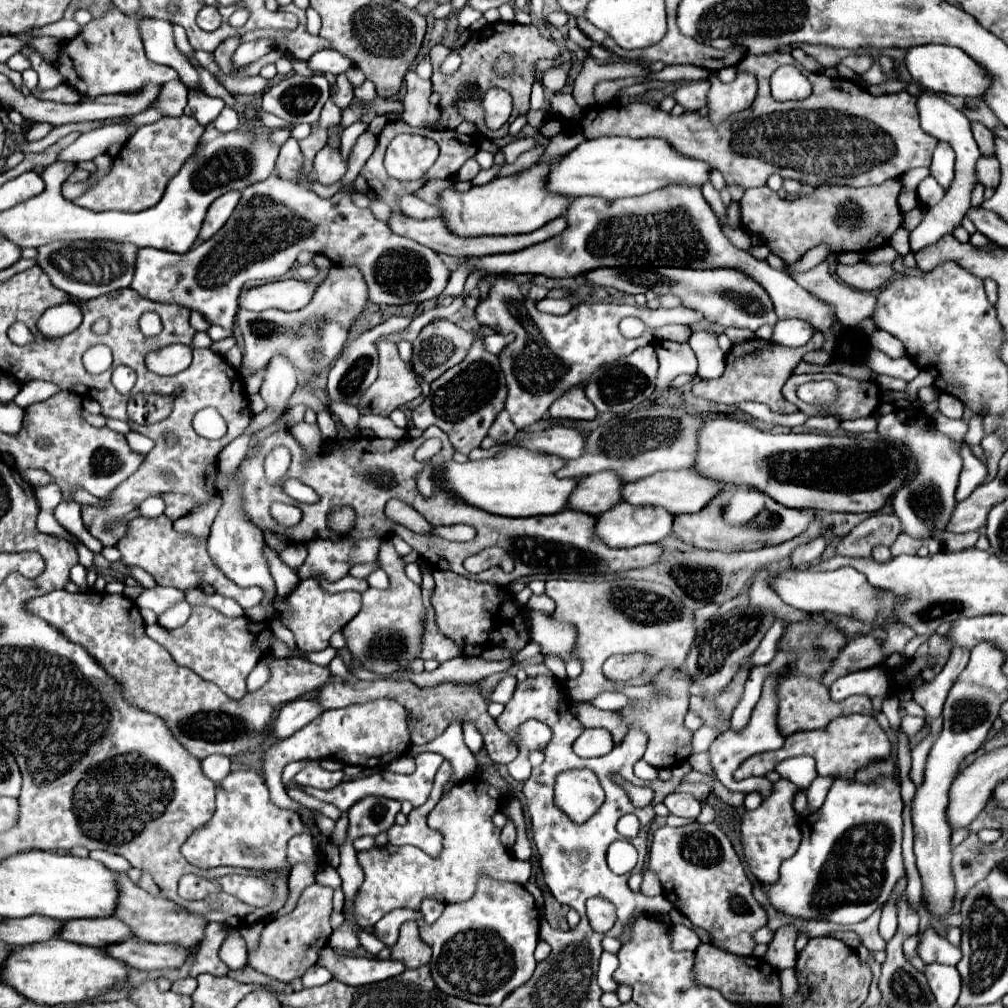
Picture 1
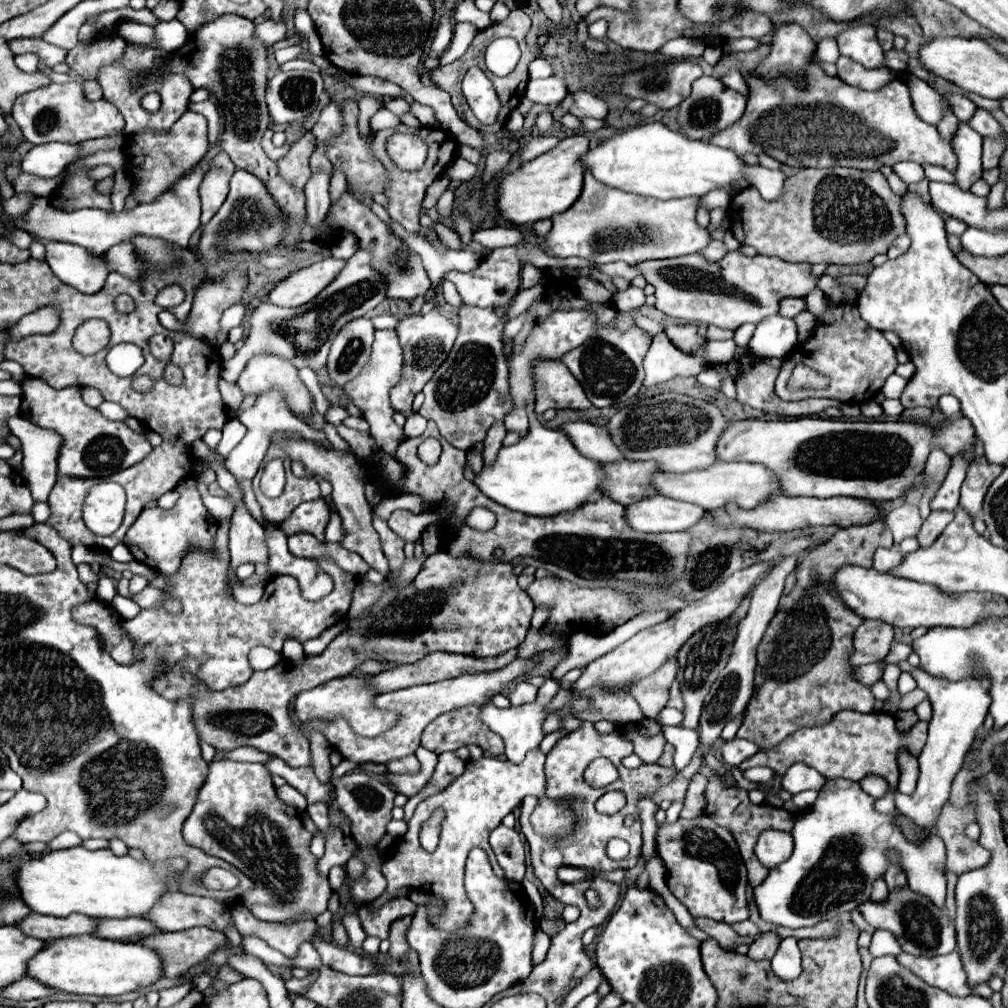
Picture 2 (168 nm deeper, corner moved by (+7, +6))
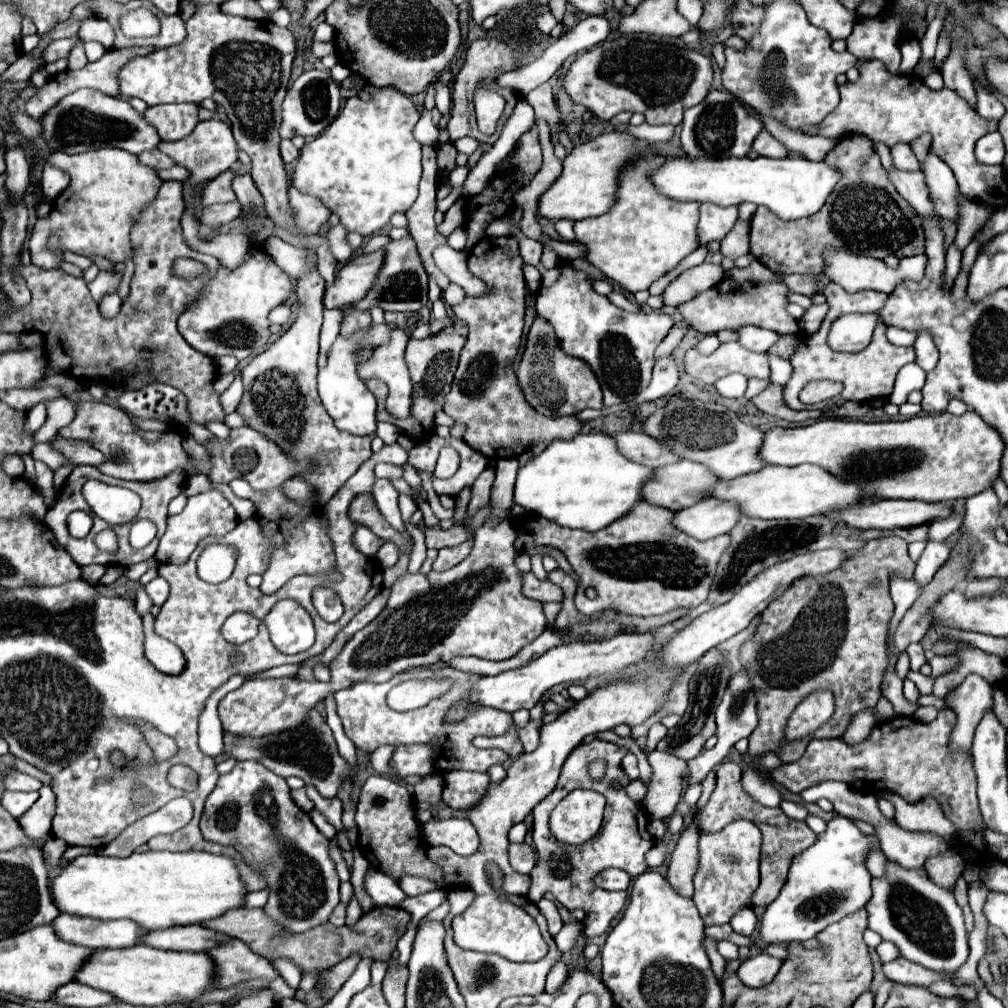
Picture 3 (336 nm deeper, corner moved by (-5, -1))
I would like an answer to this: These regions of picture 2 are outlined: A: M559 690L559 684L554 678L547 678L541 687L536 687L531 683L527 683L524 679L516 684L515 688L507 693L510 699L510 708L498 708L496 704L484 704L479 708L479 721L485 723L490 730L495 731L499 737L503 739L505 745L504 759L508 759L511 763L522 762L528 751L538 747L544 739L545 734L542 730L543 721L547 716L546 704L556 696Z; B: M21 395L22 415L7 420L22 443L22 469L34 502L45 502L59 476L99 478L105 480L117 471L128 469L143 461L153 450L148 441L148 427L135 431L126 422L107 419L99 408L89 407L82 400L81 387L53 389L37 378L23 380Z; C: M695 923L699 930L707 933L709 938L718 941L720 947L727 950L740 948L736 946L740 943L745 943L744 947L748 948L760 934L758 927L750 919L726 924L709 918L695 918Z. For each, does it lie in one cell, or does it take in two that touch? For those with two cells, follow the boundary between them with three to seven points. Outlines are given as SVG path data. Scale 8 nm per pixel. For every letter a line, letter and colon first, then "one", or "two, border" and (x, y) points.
A: two, border (539, 688), (536, 697), (531, 702), (511, 706)
B: two, border (22, 415), (39, 426), (52, 427), (63, 439), (57, 456), (57, 472), (59, 475)
C: two, border (731, 924), (730, 926), (739, 934), (756, 936)

